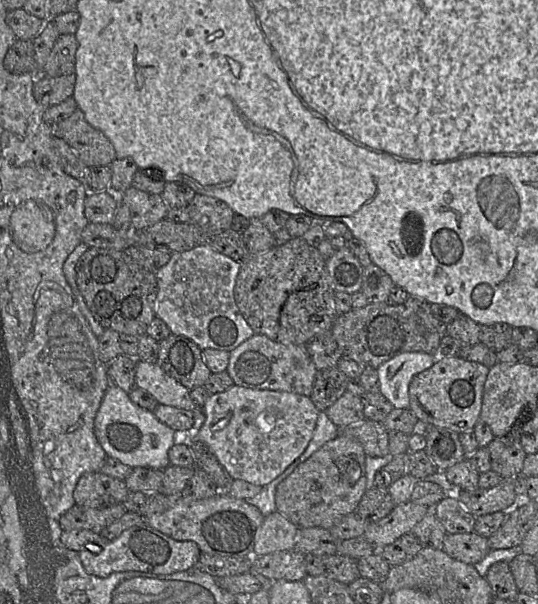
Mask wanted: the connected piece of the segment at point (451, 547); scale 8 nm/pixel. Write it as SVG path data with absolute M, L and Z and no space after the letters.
M471 533L446 534L442 549L453 559L475 565L490 551L488 538Z

